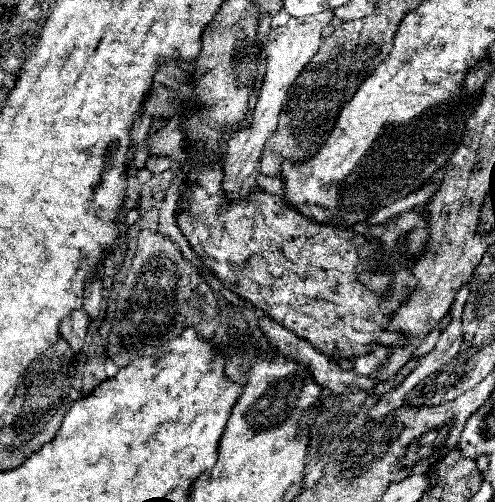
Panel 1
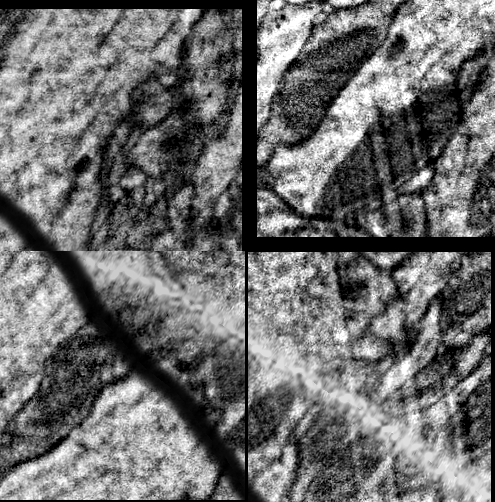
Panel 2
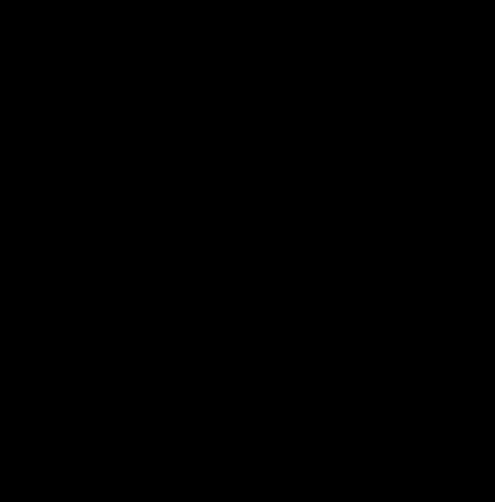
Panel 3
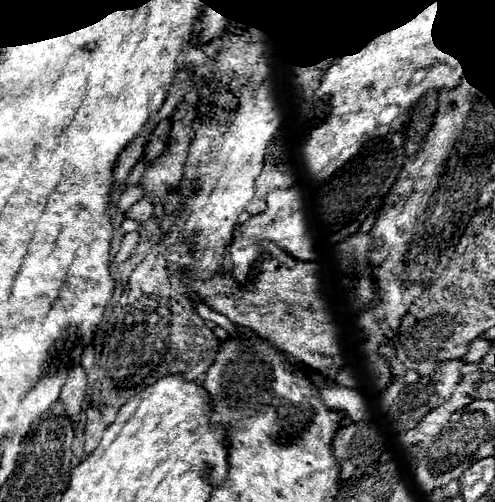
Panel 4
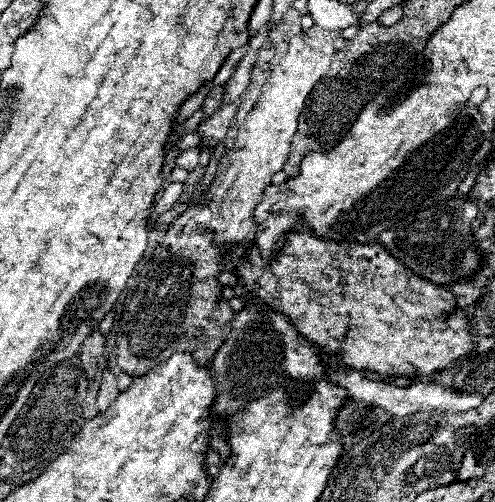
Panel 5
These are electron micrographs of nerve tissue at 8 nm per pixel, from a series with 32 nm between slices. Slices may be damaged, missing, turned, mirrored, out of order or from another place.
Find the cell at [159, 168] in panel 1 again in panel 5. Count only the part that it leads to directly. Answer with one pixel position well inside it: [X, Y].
[188, 160]

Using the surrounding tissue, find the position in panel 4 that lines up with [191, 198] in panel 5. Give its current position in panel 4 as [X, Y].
[154, 244]

